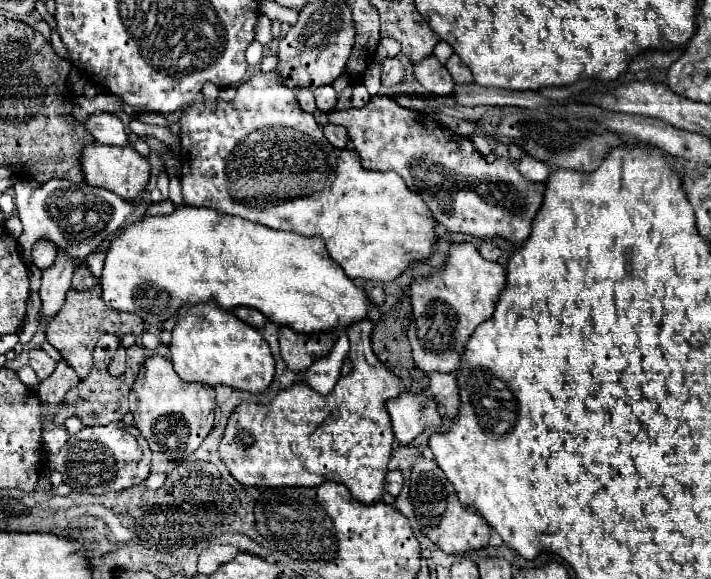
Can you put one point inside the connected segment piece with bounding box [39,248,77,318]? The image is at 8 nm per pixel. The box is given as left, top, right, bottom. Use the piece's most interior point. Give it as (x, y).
(56, 282)

